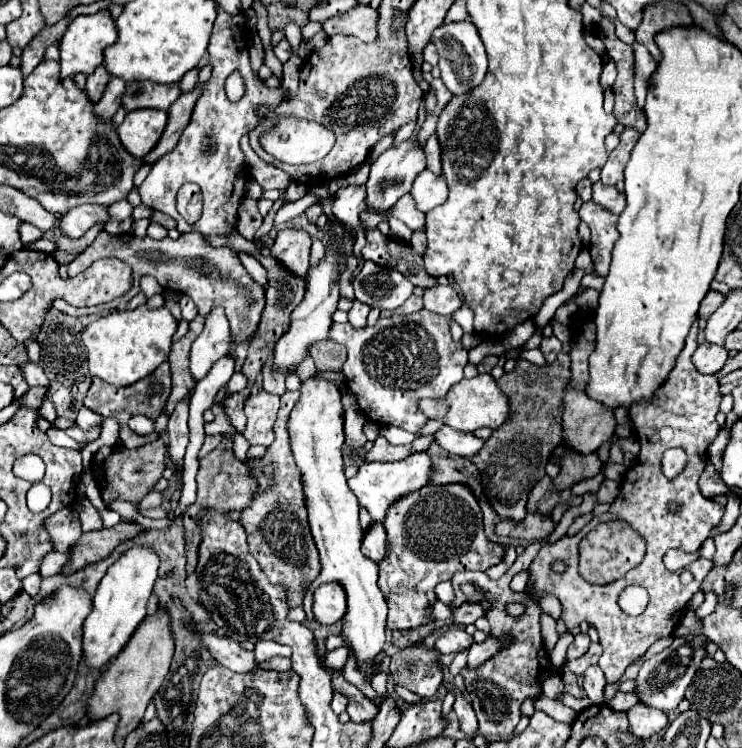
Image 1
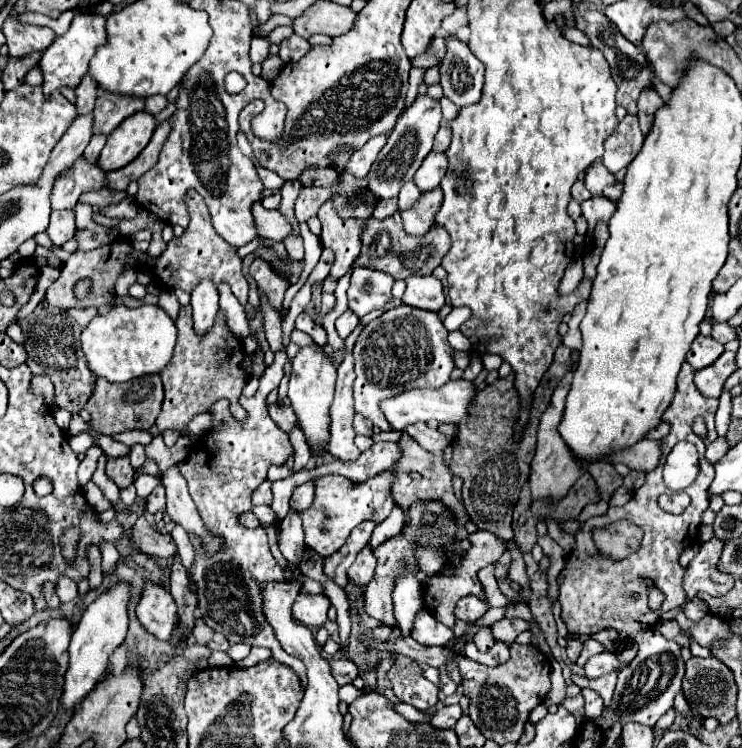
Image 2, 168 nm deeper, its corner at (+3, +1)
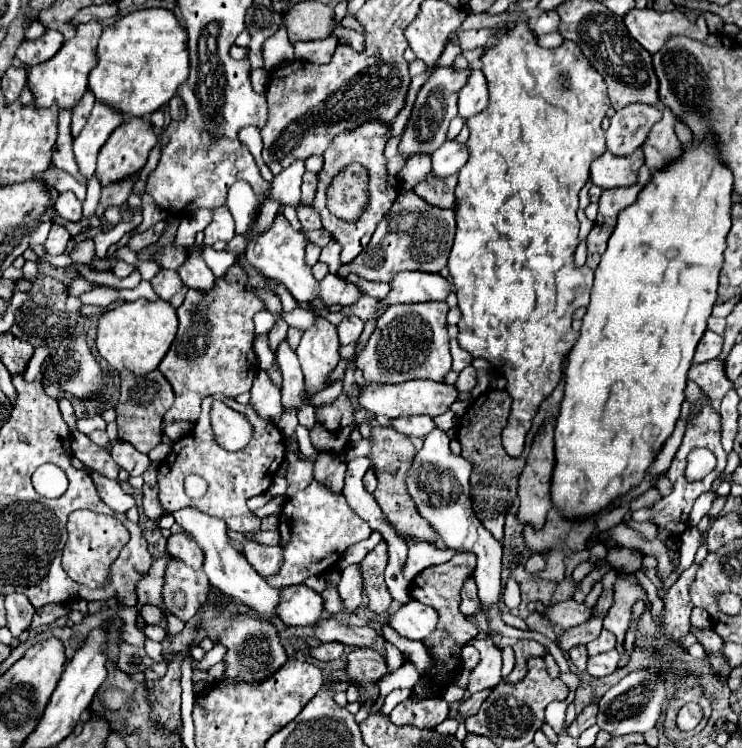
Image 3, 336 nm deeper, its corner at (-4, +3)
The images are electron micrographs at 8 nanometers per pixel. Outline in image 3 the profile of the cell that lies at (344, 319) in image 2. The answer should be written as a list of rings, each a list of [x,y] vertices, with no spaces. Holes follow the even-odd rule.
[[[349,313],[343,317],[343,321],[337,325],[337,329],[339,329],[339,343],[349,345],[359,339],[359,333],[363,331],[363,321],[357,315]]]

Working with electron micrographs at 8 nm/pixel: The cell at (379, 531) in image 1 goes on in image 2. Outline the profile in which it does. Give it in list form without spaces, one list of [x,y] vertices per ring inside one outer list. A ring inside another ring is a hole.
[[[366,545],[366,547],[358,553],[358,557],[356,557],[356,561],[352,563],[352,567],[348,569],[348,577],[352,577],[354,583],[360,581],[362,585],[368,585],[368,581],[370,581],[372,575],[374,575],[374,569],[376,569],[376,557],[374,557],[374,553],[372,553],[372,547]]]

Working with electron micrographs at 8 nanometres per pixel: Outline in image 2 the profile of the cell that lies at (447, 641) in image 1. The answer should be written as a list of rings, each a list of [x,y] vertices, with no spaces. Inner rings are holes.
[[[422,611],[416,617],[412,637],[420,645],[448,645],[454,639],[454,633],[450,627],[438,623],[430,611]]]

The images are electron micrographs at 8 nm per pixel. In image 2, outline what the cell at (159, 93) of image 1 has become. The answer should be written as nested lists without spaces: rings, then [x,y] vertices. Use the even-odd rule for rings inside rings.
[[[100,91],[94,107],[94,133],[112,133],[126,117],[144,109],[144,99]]]

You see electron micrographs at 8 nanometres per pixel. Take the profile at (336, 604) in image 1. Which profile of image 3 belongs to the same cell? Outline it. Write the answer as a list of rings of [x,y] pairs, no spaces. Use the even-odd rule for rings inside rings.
[[[307,585],[283,587],[275,607],[277,619],[289,627],[313,627],[323,613],[323,597]]]

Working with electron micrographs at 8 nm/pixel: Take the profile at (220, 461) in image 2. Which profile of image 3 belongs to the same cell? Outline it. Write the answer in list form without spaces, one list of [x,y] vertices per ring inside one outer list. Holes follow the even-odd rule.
[[[211,395],[211,397],[203,399],[201,415],[195,421],[195,427],[191,429],[191,433],[183,435],[179,441],[175,441],[173,451],[169,453],[167,461],[163,461],[157,467],[160,503],[167,512],[175,512],[193,505],[193,507],[197,507],[199,511],[203,511],[207,515],[221,517],[227,523],[227,527],[233,529],[233,531],[241,531],[241,533],[259,531],[261,519],[257,519],[249,511],[247,499],[253,497],[253,495],[261,495],[263,491],[269,489],[269,485],[273,481],[273,475],[277,473],[277,469],[283,463],[283,457],[285,457],[285,439],[273,423],[261,419],[251,409],[251,405],[241,405],[235,399],[229,399],[229,397],[223,397],[223,395],[217,395],[217,397]],[[215,399],[223,401],[227,407],[231,407],[233,411],[243,413],[249,419],[249,423],[253,427],[253,437],[247,443],[247,447],[231,453],[231,451],[221,449],[217,443],[213,443],[213,433],[211,433],[211,425],[209,425],[209,409],[211,409],[211,403]],[[187,473],[201,475],[209,483],[209,489],[203,495],[203,499],[192,500],[186,495],[184,480]]]

